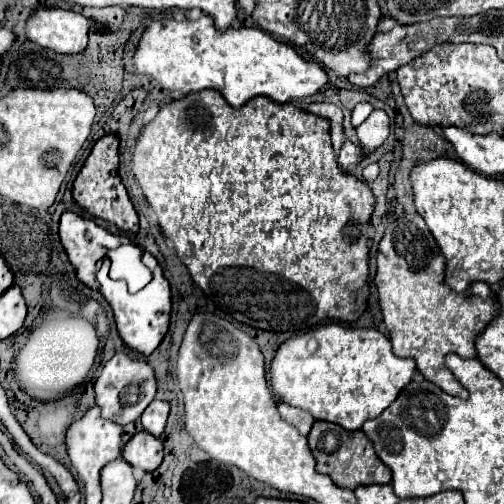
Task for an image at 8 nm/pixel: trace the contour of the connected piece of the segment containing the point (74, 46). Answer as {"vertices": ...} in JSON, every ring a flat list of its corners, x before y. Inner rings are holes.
{"vertices":[[57,6,37,8,25,24,31,42,59,54,83,52,87,48,89,26,91,22,83,14]]}

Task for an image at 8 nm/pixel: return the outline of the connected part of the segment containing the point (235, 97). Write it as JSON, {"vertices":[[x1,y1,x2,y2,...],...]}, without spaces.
{"vertices":[[205,14,199,20,183,22,173,18,153,20,133,52,133,64,139,74,157,80,165,90,173,92,173,96,215,88,235,108,255,96,289,102,293,98,311,96,327,84,325,70,317,62,299,56,293,46,275,40,259,28,231,26,219,30,215,28,215,20]]}

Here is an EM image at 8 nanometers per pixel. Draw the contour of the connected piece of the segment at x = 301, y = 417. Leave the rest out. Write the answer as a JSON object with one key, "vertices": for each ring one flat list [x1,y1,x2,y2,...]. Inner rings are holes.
{"vertices":[[279,402,277,410,279,410,281,418,283,418,285,422,289,422,291,426,295,426,303,436,307,436,307,434,309,434,311,424,315,422,315,420,313,420,313,416,311,416,309,412,303,412,303,410,293,408,293,406,289,406,289,404,283,404,283,402]]}

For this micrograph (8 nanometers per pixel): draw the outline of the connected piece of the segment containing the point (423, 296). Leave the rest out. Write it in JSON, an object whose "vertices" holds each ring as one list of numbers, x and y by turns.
{"vertices":[[419,214,413,218,395,218,385,228,377,248,375,286,393,352,413,358,425,380,437,384,443,392,467,398,467,390,447,370,445,354,455,352,463,358,475,358,473,340,483,324,493,320,497,304,491,286,485,282,473,282,465,292,453,292,445,286,443,270,445,260]]}

